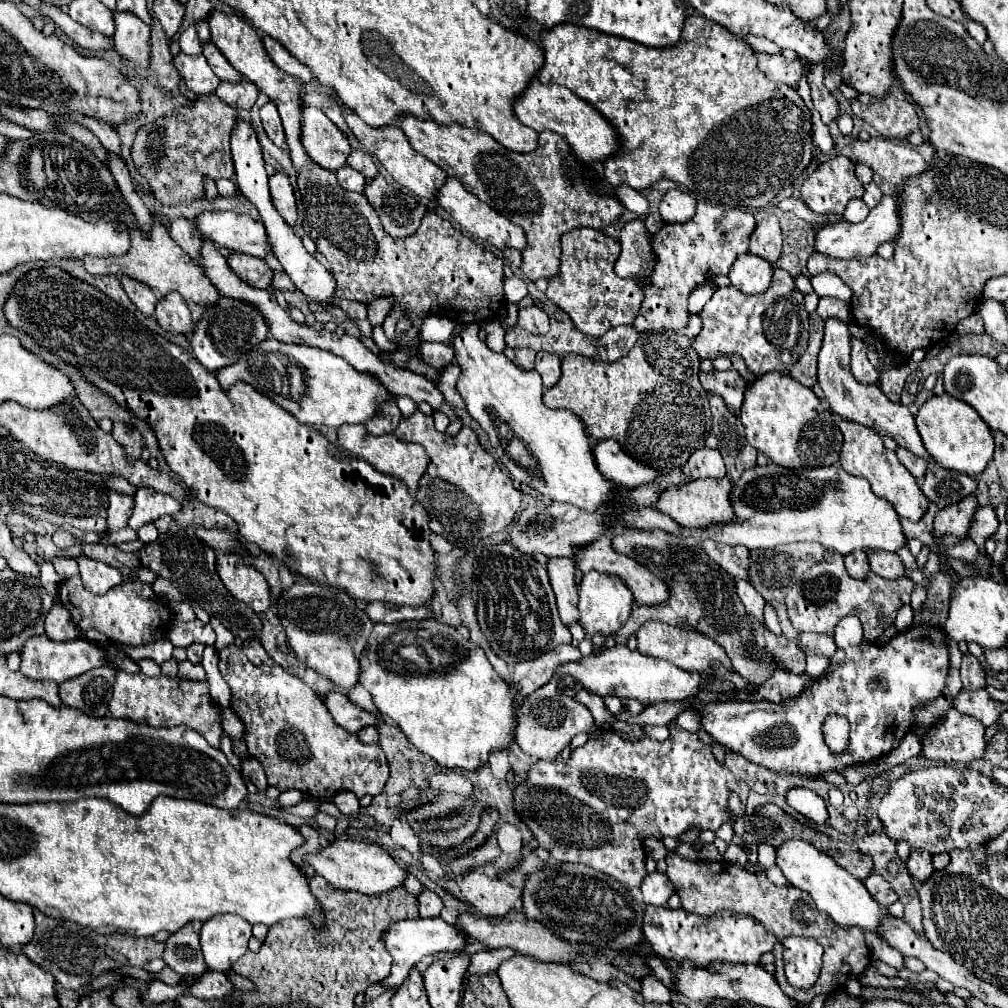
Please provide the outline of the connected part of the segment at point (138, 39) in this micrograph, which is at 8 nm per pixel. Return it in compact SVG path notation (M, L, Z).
M116 11L114 23L116 23L116 31L112 39L118 55L130 59L138 67L148 67L150 27L130 11Z

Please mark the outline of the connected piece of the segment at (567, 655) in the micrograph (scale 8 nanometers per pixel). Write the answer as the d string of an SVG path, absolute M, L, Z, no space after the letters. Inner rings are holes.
M560 645L556 649L552 649L550 653L534 659L534 661L522 661L516 665L514 669L514 677L512 677L512 685L518 687L522 691L522 695L530 695L536 689L540 689L542 685L546 685L552 675L556 665L560 663L568 663L568 661L576 661L580 659L580 651L572 645Z

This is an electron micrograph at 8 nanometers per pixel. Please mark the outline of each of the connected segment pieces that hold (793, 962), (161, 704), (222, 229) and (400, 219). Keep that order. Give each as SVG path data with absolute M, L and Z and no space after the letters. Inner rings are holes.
M788 937L784 939L784 971L788 983L800 989L816 983L822 963L822 947L814 939Z
M122 673L116 675L112 699L108 703L108 711L112 717L130 719L134 723L146 723L152 727L176 727L186 725L194 731L198 731L214 749L220 749L222 741L222 719L220 709L216 703L212 703L208 693L206 681L188 681L180 677L146 677L142 673L130 675Z
M204 211L196 219L196 229L202 239L210 239L216 247L240 251L254 257L264 257L268 251L266 231L260 221L248 215L230 211Z
M382 175L370 181L364 189L366 199L376 209L382 227L392 237L410 237L420 227L420 219L428 211L426 201L412 195L412 191L392 185Z

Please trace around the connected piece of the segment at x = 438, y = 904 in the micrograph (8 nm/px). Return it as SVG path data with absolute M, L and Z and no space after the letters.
M424 889L418 897L418 911L420 911L420 917L438 917L440 911L442 911L442 901L436 893Z

